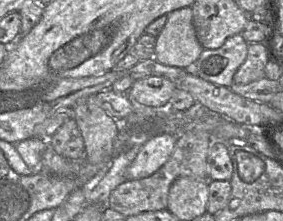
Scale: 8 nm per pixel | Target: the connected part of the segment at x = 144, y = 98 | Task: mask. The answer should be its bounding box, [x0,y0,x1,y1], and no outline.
[127,76,176,108]

